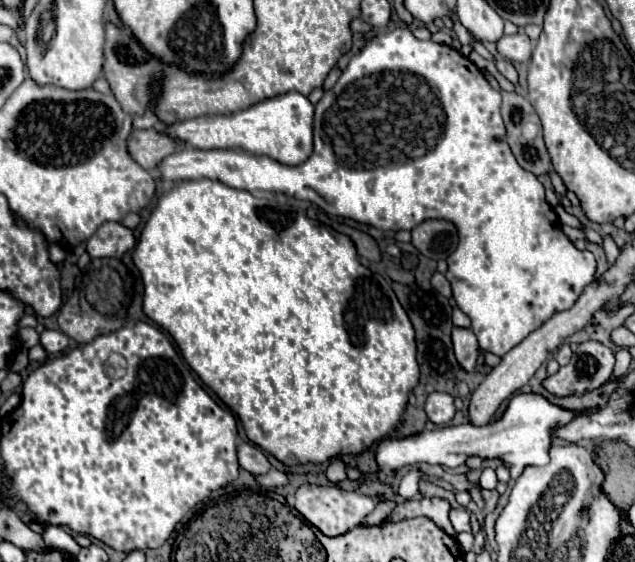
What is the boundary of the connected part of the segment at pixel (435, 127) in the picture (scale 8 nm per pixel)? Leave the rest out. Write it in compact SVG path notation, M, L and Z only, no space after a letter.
M397 27L393 31L383 31L377 37L373 37L357 55L353 55L353 59L349 61L347 69L341 73L343 79L339 77L339 81L321 97L321 101L315 105L315 123L313 123L313 153L311 157L301 163L301 165L283 165L271 157L257 157L257 155L249 155L243 153L239 149L195 149L195 147L183 147L181 151L177 149L175 153L167 155L157 167L157 177L161 181L177 181L177 179L217 179L229 187L235 189L247 189L247 191L267 191L267 193L285 193L285 195L295 195L301 193L301 189L309 189L315 191L319 197L325 199L323 207L327 213L331 215L341 215L341 217L349 217L355 219L359 223L367 223L373 225L377 229L383 231L399 231L399 229L407 229L411 231L413 227L417 227L421 221L425 219L445 219L445 221L453 221L459 229L459 245L455 249L453 255L449 255L447 259L447 279L453 287L453 297L457 301L457 307L471 319L471 329L477 337L477 343L483 351L495 353L499 357L503 357L509 349L513 349L517 343L521 343L531 331L535 331L543 321L547 321L553 313L557 311L565 311L569 309L577 297L581 295L583 287L589 285L595 279L595 271L597 271L597 263L593 253L589 251L577 251L575 245L563 235L561 231L561 223L555 215L555 211L551 209L551 205L545 201L545 191L543 185L539 183L539 179L525 171L523 167L519 167L519 163L515 161L509 145L499 139L505 137L505 127L503 127L503 119L501 119L501 95L499 91L495 91L487 79L483 77L483 73L475 67L475 63L471 63L465 55L461 55L459 51L455 51L449 45L441 45L441 43L433 43L433 41L421 41L417 39L409 27Z

